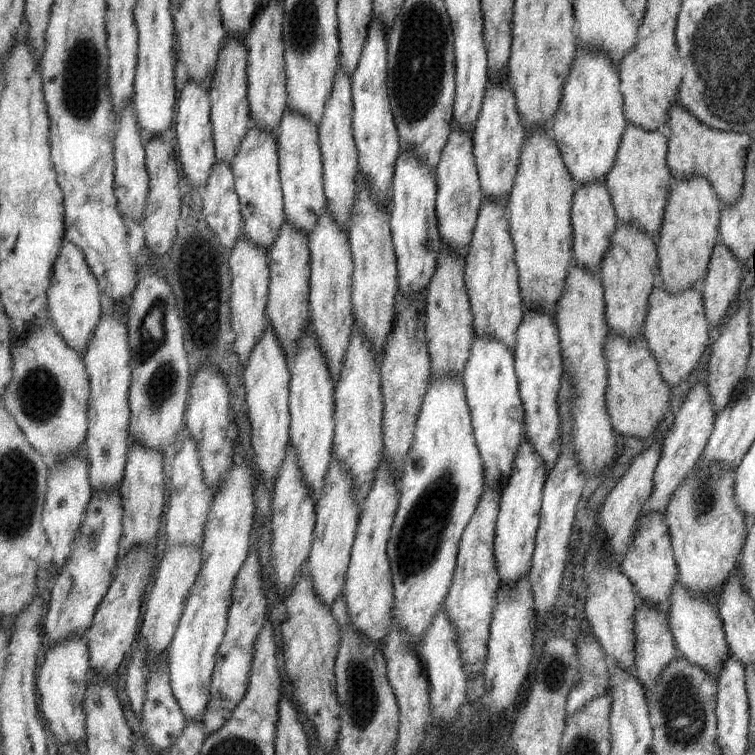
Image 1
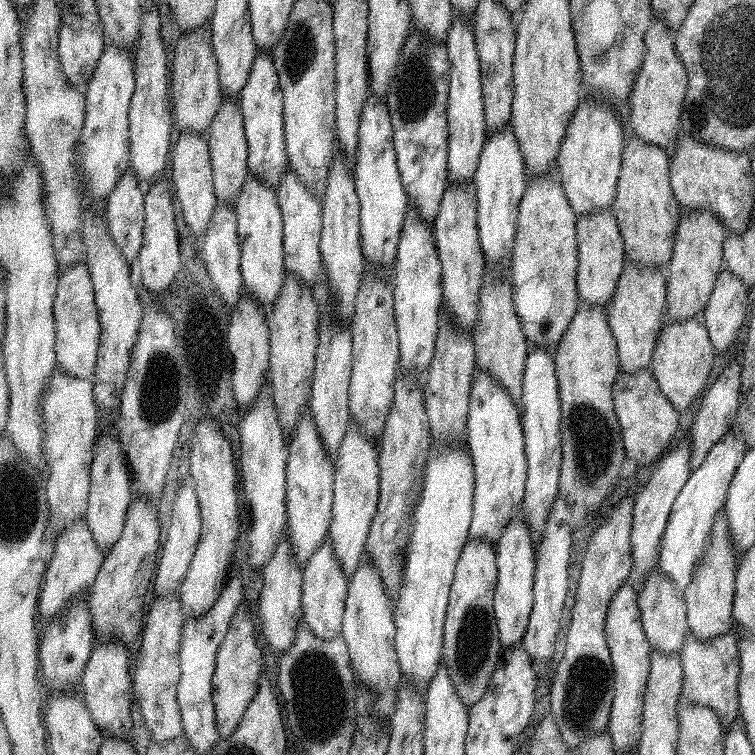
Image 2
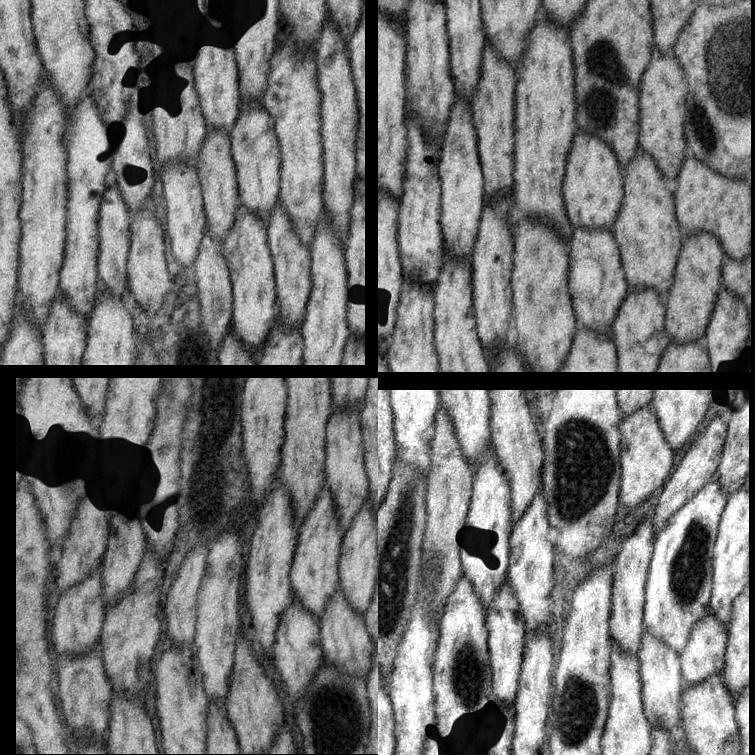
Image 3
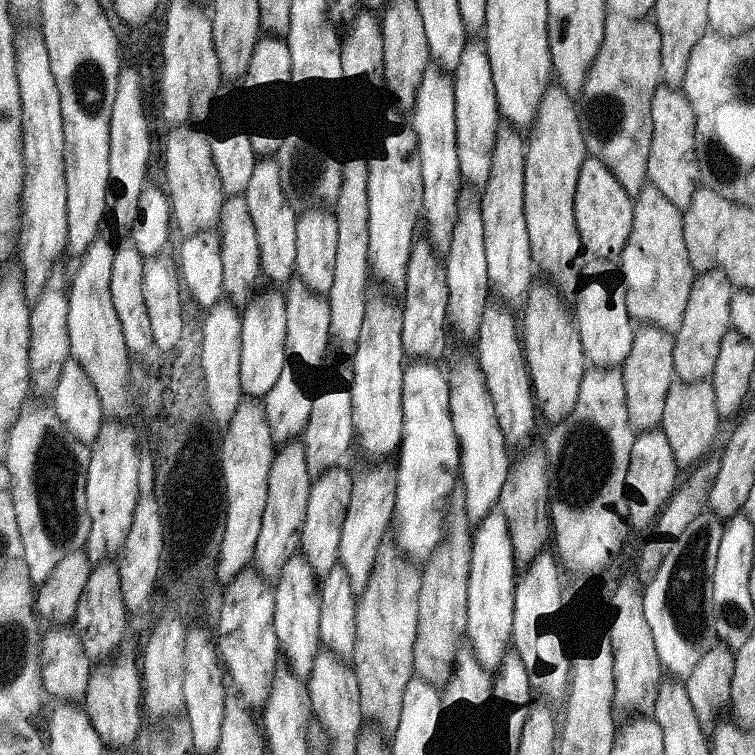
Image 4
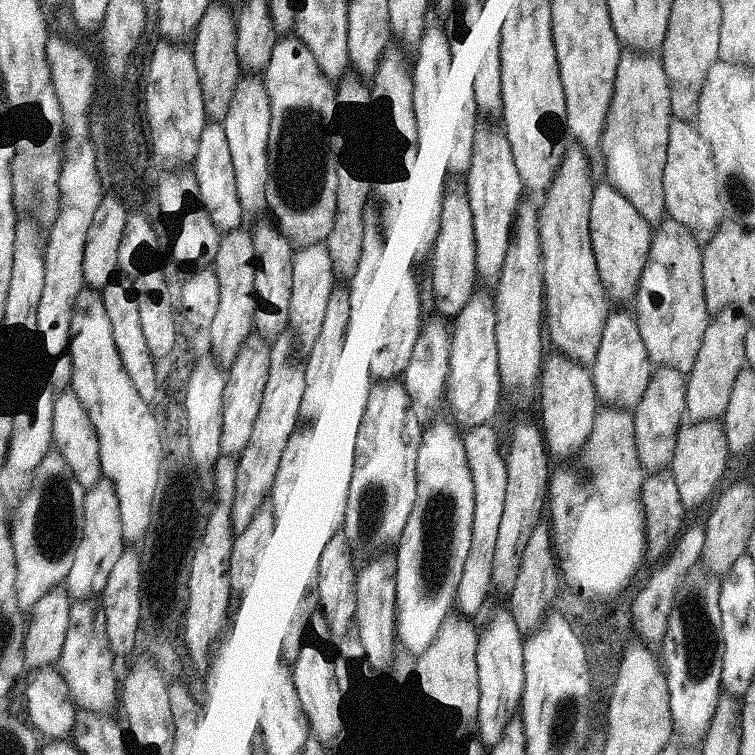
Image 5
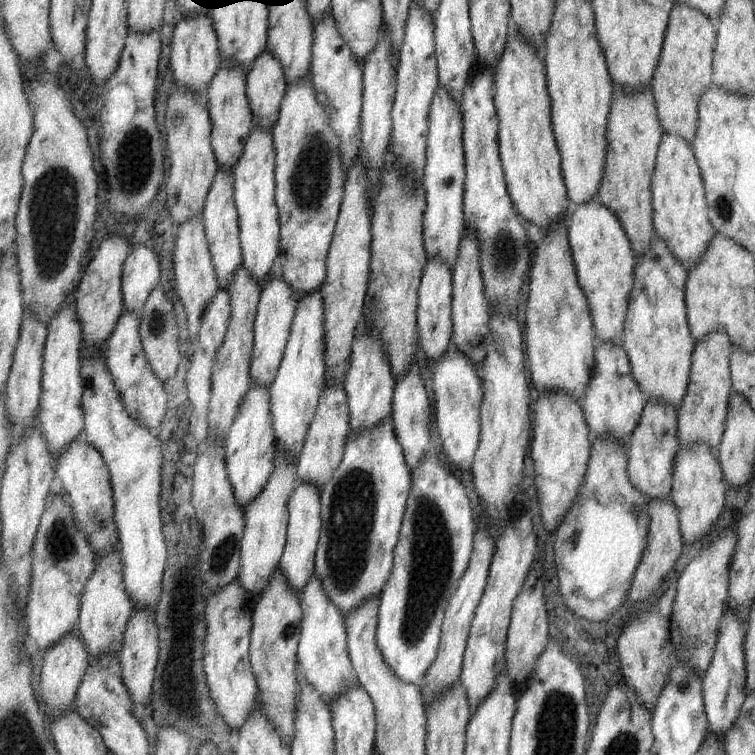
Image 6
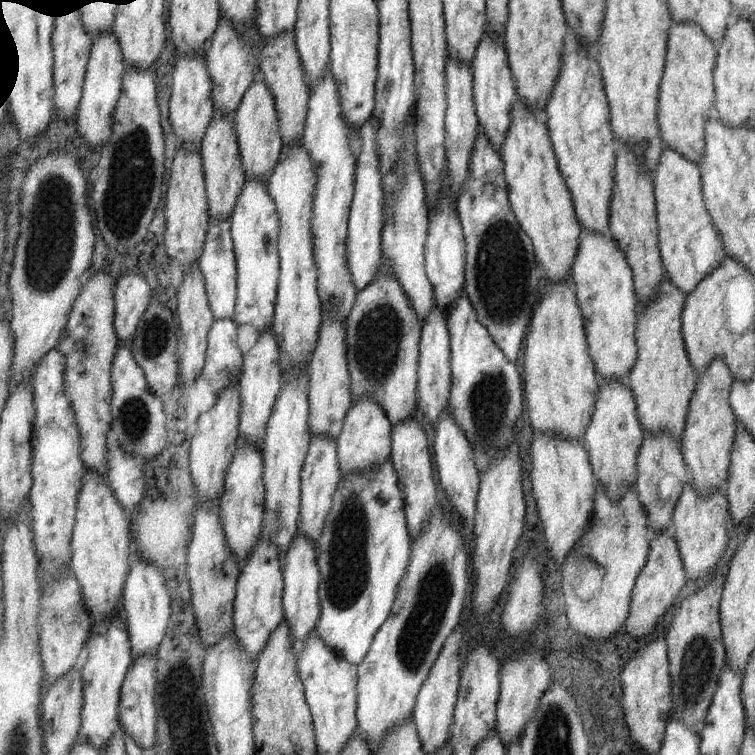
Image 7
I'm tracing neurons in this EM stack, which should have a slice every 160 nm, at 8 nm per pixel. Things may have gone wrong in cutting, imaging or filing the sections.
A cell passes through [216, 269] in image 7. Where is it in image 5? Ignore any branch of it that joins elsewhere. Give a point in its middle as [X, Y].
[214, 167]

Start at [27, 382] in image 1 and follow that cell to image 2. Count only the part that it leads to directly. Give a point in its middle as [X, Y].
[71, 405]

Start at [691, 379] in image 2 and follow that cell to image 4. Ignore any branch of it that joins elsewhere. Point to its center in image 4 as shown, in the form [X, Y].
[691, 421]

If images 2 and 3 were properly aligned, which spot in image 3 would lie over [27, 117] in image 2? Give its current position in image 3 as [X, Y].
[14, 104]

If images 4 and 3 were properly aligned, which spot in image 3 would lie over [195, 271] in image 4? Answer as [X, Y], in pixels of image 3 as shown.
[182, 258]

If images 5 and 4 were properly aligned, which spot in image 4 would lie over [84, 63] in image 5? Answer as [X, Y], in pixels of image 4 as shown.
[99, 69]

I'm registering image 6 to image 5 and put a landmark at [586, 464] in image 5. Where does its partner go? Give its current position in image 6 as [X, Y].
[580, 461]

